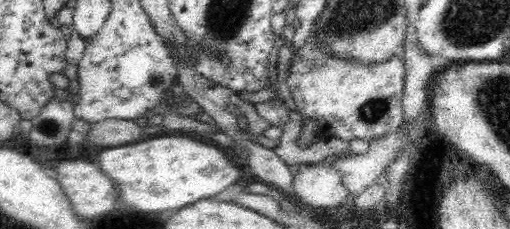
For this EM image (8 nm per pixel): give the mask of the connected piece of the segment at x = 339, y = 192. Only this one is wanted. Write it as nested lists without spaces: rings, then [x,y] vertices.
[[[331,165],[301,169],[293,181],[294,192],[311,206],[331,208],[347,198],[339,173]]]

